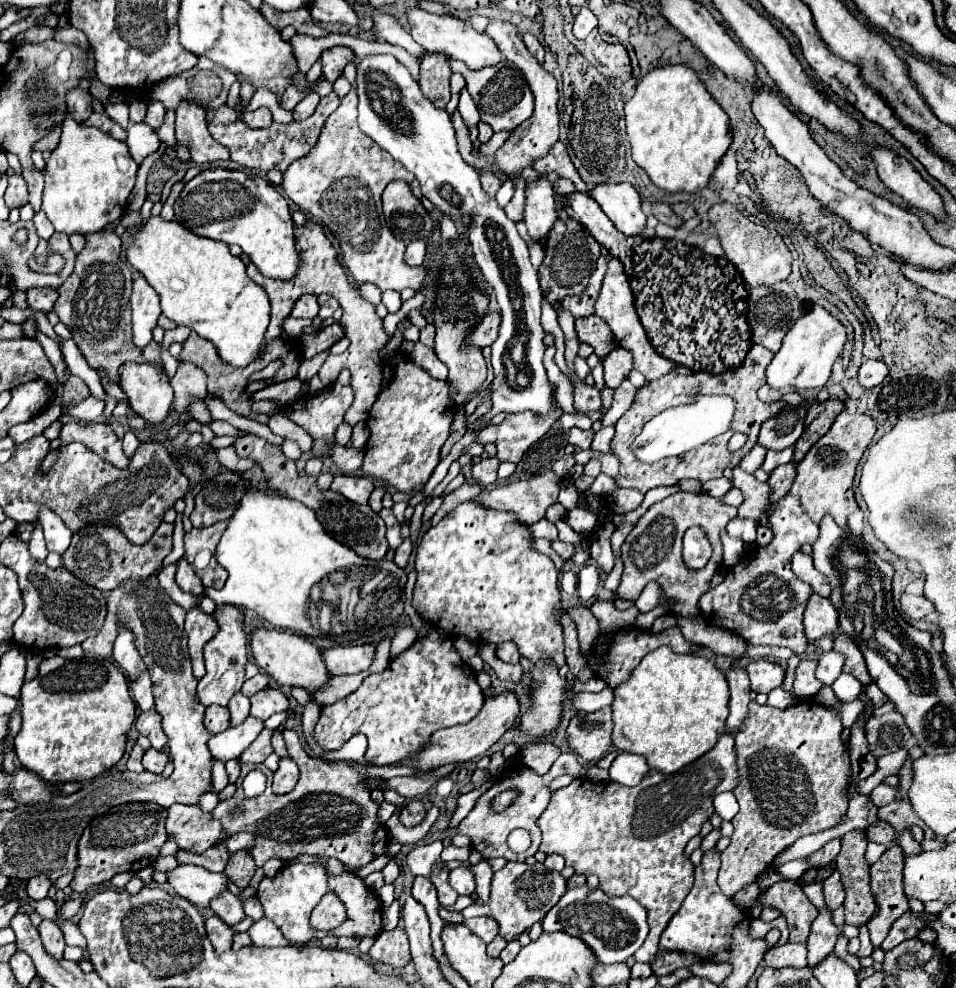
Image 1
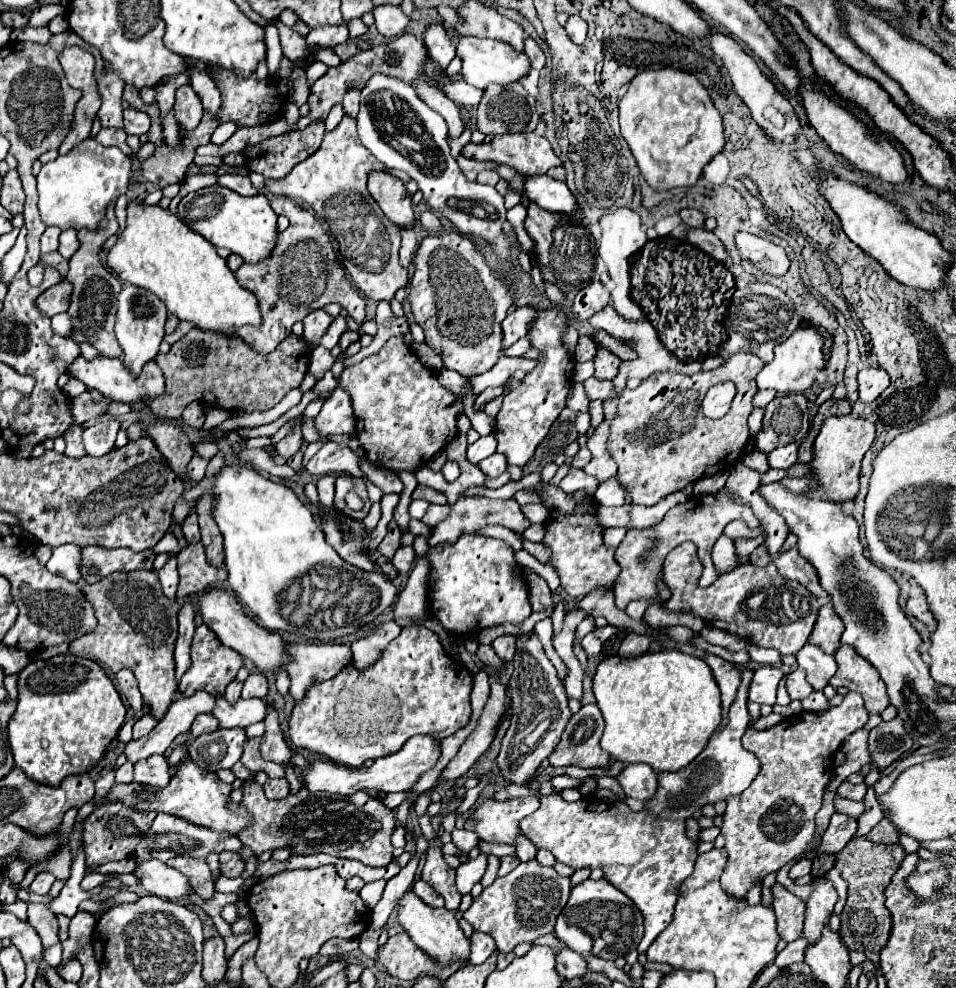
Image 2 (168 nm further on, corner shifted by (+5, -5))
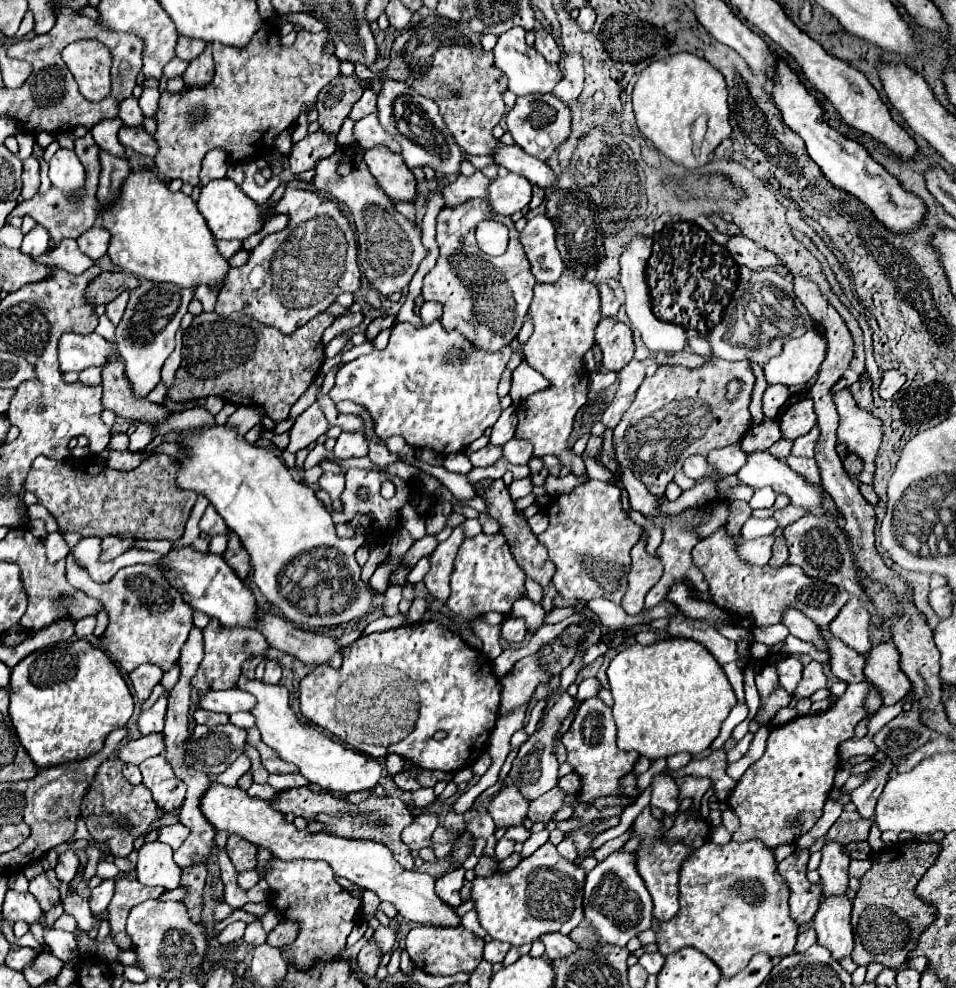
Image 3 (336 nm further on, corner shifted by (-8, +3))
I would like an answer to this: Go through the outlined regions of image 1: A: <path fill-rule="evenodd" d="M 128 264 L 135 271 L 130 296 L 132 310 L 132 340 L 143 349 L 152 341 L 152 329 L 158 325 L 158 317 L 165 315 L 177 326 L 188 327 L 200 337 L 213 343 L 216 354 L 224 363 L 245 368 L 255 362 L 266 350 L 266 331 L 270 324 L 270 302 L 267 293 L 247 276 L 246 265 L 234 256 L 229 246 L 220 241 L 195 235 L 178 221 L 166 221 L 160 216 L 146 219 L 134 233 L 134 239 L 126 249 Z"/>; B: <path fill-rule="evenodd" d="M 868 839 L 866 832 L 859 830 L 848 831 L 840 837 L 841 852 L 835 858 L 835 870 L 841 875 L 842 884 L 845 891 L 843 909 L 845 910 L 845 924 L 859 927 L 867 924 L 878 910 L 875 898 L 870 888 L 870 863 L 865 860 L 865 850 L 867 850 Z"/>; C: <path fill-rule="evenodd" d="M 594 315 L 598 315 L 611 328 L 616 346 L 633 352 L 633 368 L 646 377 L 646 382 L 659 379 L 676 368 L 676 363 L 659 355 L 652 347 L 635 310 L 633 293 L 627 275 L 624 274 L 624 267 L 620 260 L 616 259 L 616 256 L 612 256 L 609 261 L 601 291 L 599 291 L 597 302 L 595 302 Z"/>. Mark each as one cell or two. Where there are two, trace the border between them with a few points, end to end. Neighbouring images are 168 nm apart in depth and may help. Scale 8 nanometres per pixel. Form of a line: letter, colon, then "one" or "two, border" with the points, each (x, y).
A: two, border (135, 273), (139, 273), (155, 291), (159, 298), (159, 309), (162, 314)
B: one
C: one

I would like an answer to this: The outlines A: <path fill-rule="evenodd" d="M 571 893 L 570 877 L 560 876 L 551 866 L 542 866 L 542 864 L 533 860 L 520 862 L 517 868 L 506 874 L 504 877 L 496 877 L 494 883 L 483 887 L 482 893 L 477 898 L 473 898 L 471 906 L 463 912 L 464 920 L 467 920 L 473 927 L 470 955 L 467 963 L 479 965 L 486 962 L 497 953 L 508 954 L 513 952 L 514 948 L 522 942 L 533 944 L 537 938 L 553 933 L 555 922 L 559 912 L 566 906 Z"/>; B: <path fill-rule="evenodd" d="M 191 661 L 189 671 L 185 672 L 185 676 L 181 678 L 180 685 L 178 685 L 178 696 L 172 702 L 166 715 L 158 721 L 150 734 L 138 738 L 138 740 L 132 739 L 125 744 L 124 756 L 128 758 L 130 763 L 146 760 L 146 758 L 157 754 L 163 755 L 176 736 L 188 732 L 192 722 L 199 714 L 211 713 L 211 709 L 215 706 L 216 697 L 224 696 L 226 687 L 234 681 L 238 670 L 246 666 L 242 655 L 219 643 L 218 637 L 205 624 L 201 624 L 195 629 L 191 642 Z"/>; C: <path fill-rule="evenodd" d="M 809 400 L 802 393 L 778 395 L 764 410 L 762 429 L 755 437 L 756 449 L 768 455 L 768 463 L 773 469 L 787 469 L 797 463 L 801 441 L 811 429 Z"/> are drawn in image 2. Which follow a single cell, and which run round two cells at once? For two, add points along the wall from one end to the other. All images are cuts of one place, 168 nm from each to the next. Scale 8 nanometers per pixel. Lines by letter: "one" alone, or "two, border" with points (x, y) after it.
A: two, border (474, 931), (489, 935), (495, 943), (497, 952)
B: two, border (178, 695), (189, 696), (198, 690), (203, 690), (215, 697)
C: two, border (800, 441), (791, 441), (775, 447), (768, 454)

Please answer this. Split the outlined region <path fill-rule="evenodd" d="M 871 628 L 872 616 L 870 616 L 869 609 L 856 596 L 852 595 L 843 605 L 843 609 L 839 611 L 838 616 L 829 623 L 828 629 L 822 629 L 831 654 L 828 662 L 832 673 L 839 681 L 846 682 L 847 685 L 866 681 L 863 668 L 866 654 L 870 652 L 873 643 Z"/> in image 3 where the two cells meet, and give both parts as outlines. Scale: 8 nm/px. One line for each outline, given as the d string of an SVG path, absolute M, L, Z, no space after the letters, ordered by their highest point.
M852 595L838 616L829 623L828 630L845 645L859 652L859 655L864 655L872 647L871 628L872 616L869 609Z
M822 629L822 632L827 639L828 649L830 649L831 656L828 662L834 676L839 681L846 682L847 685L866 681L865 675L863 675L866 654L859 655L859 652L845 645L828 629Z

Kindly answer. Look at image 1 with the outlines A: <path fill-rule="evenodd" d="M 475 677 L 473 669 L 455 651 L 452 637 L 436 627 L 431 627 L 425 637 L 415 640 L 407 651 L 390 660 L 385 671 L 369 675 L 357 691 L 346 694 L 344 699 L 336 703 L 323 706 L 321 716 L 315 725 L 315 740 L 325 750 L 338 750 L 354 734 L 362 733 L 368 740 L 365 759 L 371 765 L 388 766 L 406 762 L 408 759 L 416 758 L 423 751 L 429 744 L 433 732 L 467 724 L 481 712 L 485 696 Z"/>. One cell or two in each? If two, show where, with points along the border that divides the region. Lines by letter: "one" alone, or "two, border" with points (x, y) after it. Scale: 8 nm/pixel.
A: one

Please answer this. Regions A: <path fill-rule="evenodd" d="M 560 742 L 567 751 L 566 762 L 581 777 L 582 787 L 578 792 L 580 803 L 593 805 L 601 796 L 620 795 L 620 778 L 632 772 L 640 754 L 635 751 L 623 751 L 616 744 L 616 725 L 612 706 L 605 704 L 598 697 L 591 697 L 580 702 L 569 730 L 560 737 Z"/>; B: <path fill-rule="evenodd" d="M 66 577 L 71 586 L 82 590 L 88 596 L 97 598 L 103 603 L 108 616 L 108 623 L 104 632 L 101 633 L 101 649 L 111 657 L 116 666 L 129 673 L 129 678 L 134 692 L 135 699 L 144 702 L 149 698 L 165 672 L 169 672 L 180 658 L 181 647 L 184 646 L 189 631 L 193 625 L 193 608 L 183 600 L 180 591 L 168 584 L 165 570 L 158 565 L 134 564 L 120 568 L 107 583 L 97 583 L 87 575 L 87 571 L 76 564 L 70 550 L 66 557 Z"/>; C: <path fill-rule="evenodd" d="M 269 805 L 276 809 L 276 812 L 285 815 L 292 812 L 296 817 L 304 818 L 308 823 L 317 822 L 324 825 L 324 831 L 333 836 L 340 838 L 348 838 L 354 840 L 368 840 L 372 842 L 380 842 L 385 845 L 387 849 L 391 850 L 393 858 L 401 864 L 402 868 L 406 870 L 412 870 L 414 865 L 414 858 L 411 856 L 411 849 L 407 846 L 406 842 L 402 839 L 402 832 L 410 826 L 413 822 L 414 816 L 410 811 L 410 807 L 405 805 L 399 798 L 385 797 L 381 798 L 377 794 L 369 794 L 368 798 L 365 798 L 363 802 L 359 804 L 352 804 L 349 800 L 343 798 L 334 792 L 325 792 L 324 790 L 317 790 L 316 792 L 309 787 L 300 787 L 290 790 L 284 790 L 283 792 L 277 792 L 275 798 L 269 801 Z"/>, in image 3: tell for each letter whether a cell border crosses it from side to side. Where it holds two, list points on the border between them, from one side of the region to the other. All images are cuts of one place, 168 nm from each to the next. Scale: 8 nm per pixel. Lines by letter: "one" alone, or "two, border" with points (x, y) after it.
A: one
B: two, border (164, 672), (157, 665), (146, 662), (136, 666), (129, 673)
C: one

